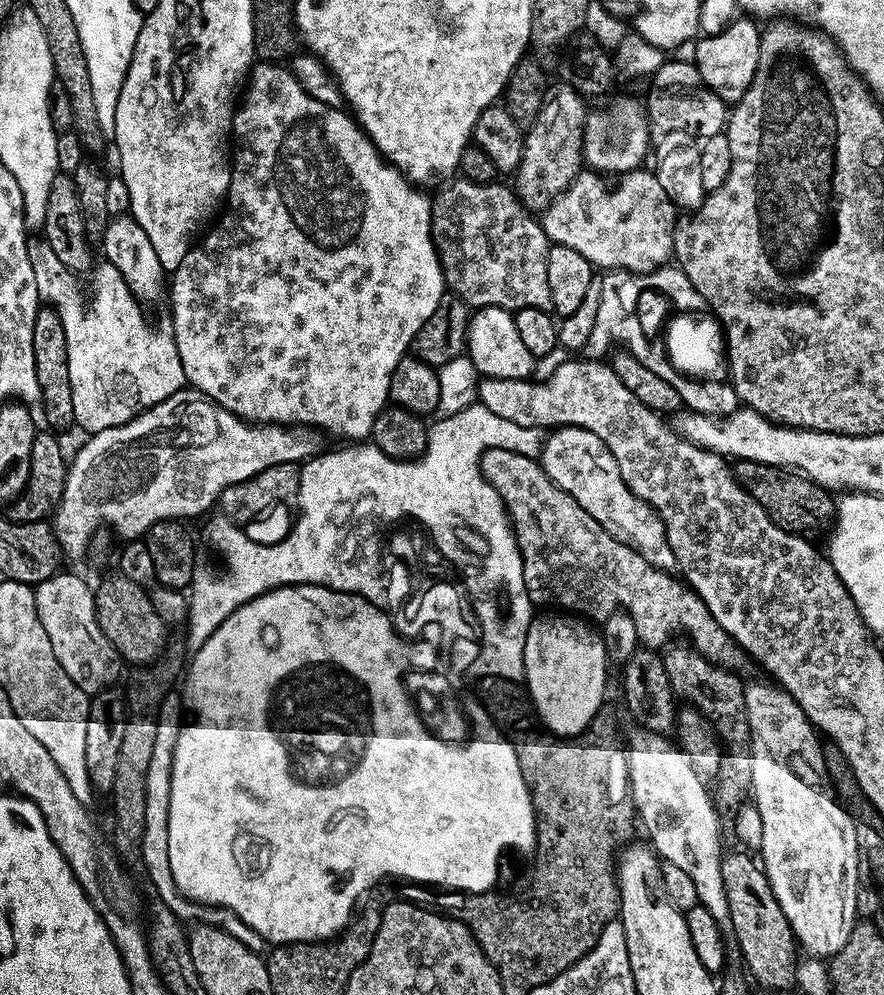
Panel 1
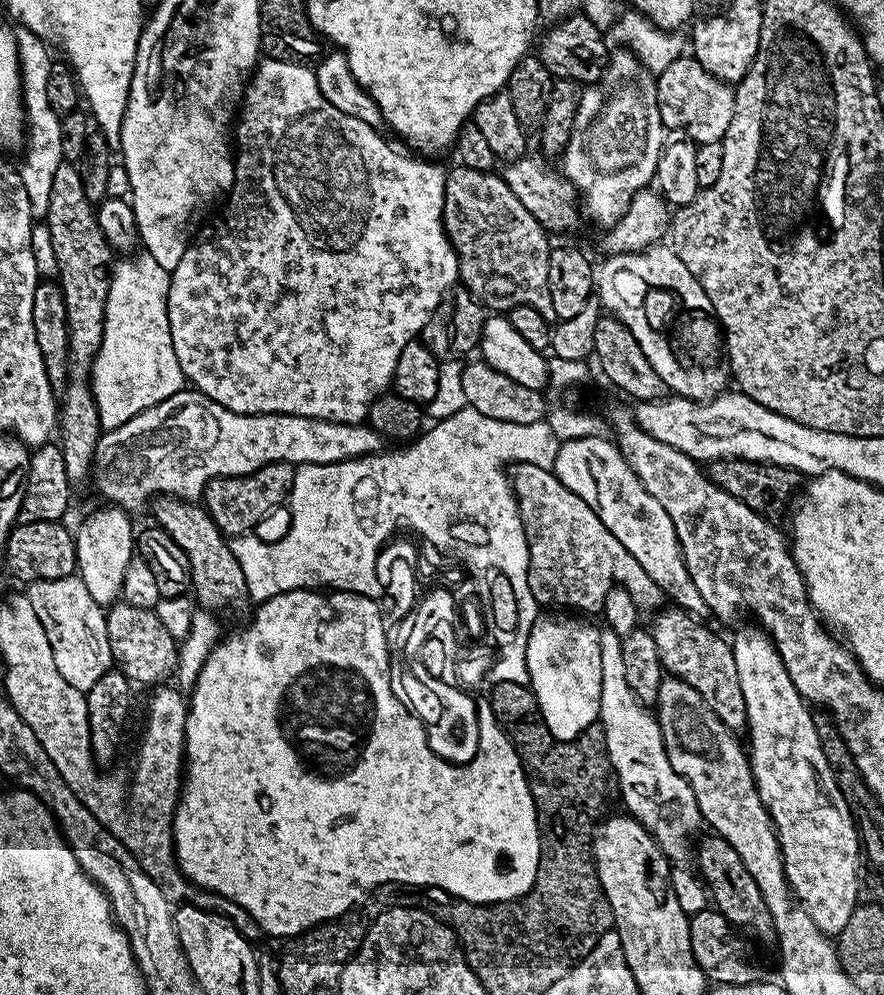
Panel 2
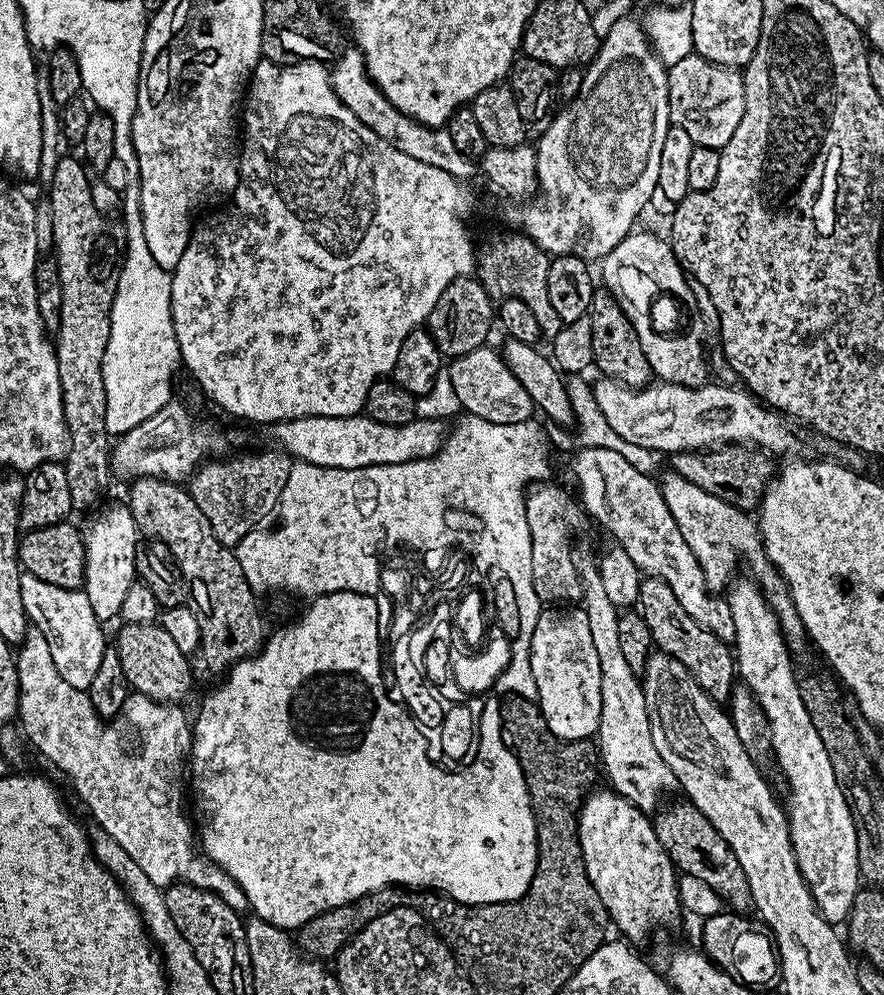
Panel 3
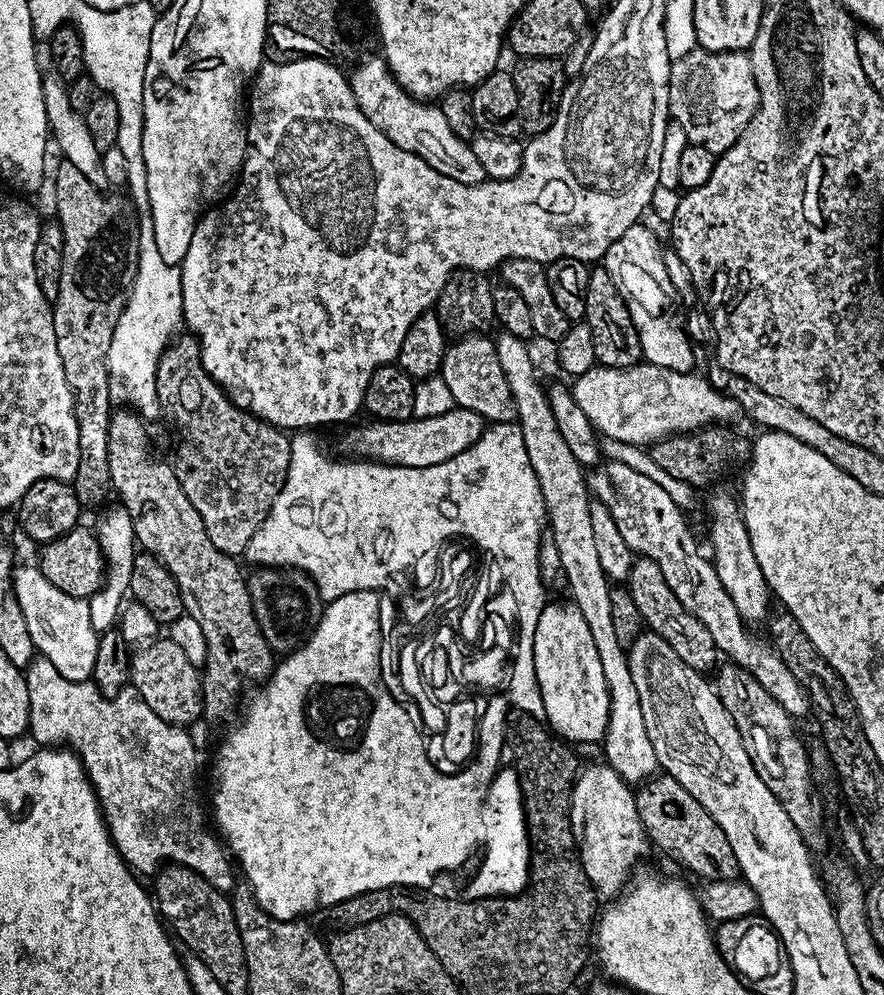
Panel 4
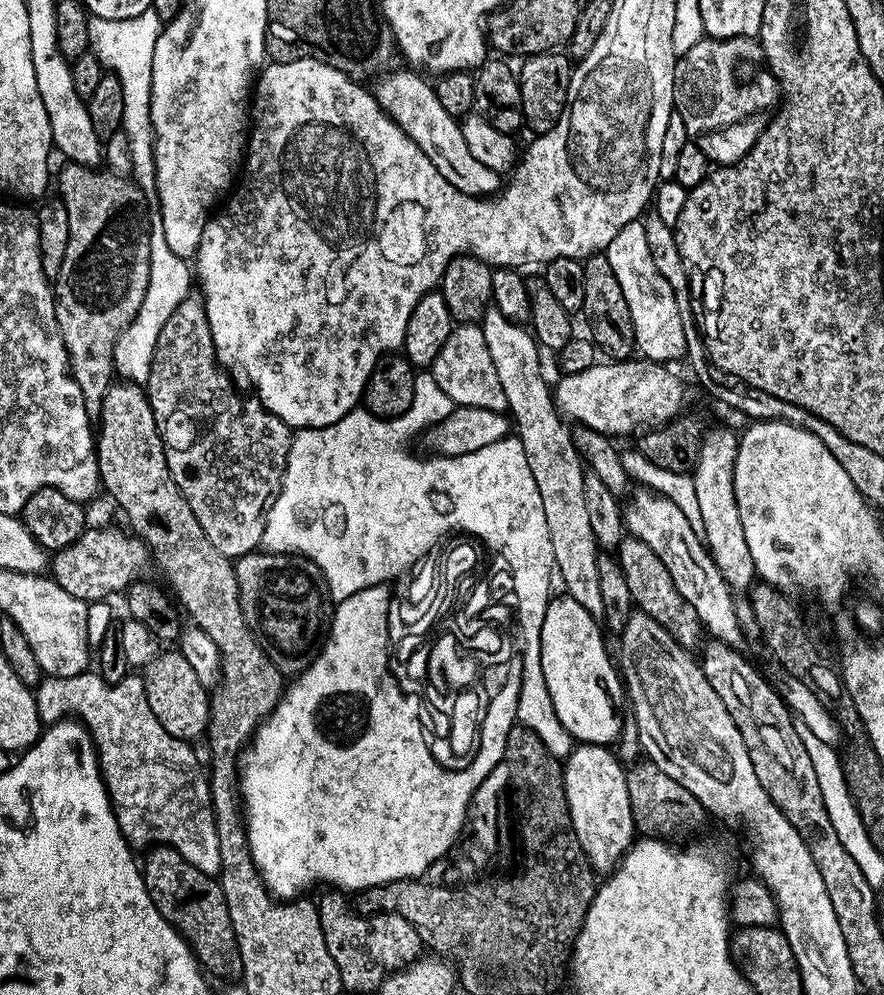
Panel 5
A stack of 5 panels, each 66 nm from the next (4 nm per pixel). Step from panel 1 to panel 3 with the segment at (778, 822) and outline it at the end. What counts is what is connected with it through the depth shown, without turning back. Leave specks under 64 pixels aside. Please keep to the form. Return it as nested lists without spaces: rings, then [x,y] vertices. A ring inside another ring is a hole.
[[[733,579],[726,589],[730,615],[734,617],[736,627],[734,641],[736,670],[742,684],[753,693],[769,720],[769,730],[772,736],[771,755],[774,760],[776,758],[776,764],[780,767],[785,782],[788,783],[788,804],[786,800],[788,829],[802,878],[808,883],[808,889],[813,894],[817,910],[831,925],[840,926],[850,916],[856,893],[862,887],[856,823],[848,800],[834,774],[834,766],[830,766],[830,754],[826,754],[826,746],[822,746],[822,738],[818,738],[818,730],[814,730],[814,722],[810,722],[810,714],[806,714],[806,706],[802,706],[800,680],[795,670],[792,669],[792,660],[788,657],[790,645],[784,639],[784,632],[780,629],[776,611],[766,602],[764,592],[755,579],[747,579]]]

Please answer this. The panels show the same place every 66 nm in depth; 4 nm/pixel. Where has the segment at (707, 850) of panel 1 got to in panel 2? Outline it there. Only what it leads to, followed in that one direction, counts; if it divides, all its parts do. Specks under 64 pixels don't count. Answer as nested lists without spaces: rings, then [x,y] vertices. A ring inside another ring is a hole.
[[[611,630],[600,633],[602,650],[602,690],[600,691],[599,727],[604,733],[608,762],[614,780],[620,783],[627,815],[637,820],[658,842],[669,861],[684,862],[688,851],[693,851],[692,835],[702,828],[700,806],[694,790],[682,774],[670,766],[662,738],[660,721],[630,690],[626,683],[626,669],[622,663],[621,637]]]

